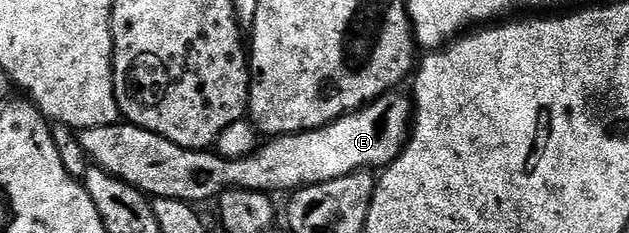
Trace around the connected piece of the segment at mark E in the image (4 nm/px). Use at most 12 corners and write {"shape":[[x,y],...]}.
{"shape":[[390,91],[246,157],[128,123],[82,129],[86,158],[150,198],[278,195],[401,156]]}

